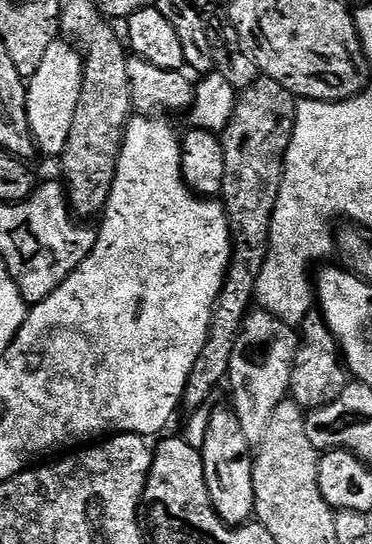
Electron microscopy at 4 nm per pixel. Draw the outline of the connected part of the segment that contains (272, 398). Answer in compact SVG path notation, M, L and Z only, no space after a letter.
M251 310L242 322L242 332L236 341L236 349L232 349L228 388L230 387L231 393L234 394L232 409L240 417L244 437L248 437L251 448L257 449L260 445L264 432L268 430L268 424L272 422L272 413L276 413L276 405L287 402L299 342L299 332L291 324L280 321L274 315L269 315L267 311Z

